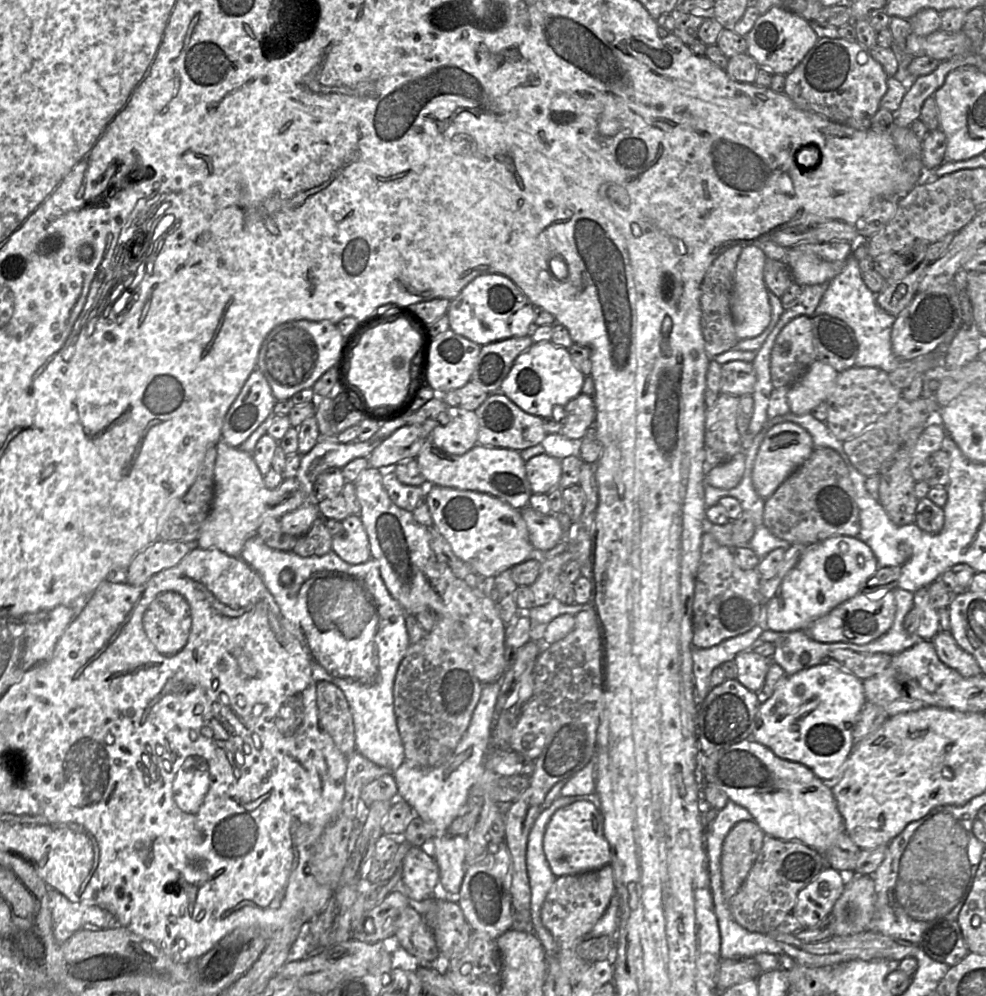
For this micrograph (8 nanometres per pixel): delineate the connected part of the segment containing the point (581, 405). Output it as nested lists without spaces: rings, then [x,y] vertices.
[[[580,394],[565,405],[565,424],[560,432],[567,439],[580,442],[586,431],[595,423],[594,398]]]

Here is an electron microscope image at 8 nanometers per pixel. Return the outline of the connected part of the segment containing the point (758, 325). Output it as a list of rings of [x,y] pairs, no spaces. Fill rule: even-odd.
[[[757,245],[744,247],[738,257],[731,308],[735,333],[739,340],[758,336],[766,329],[771,320],[771,305],[763,276],[766,260],[767,256]]]

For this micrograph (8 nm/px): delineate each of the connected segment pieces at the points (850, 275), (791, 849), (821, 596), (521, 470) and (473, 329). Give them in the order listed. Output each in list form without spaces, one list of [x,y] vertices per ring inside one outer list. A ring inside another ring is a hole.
[[[850,255],[845,268],[828,282],[827,289],[813,315],[827,314],[845,322],[854,332],[858,342],[856,367],[874,367],[887,373],[901,367],[902,361],[896,357],[891,346],[891,332],[896,317],[887,313],[876,302],[877,295],[865,285],[859,261]]]
[[[766,835],[763,846],[738,892],[729,902],[735,921],[748,931],[767,934],[775,931],[785,917],[792,913],[798,893],[810,884],[826,867],[822,854],[797,840],[782,840]]]
[[[833,536],[809,546],[794,569],[767,604],[767,626],[774,632],[805,631],[816,619],[866,589],[866,583],[879,568],[871,548],[858,537]]]
[[[428,438],[416,457],[427,485],[438,485],[458,490],[471,490],[490,494],[523,509],[529,504],[533,492],[526,476],[526,461],[519,451],[476,444],[463,455],[447,454]]]
[[[502,274],[479,275],[450,300],[446,313],[449,329],[480,346],[506,338],[528,336],[534,327],[533,305],[529,304],[524,292]]]

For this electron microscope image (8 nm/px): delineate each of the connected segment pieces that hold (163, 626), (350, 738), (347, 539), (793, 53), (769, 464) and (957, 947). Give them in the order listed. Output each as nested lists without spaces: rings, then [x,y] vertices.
[[[175,591],[159,594],[143,616],[144,631],[161,654],[174,655],[181,651],[189,638],[192,625],[190,606]]]
[[[319,681],[316,703],[320,727],[343,755],[350,756],[355,751],[354,724],[343,692],[330,682]]]
[[[349,515],[341,522],[341,531],[332,537],[331,550],[348,563],[358,564],[369,560],[369,539],[360,516]]]
[[[772,7],[761,14],[752,29],[744,36],[749,54],[758,66],[774,74],[790,73],[813,48],[819,39],[811,23],[803,17],[780,7]]]
[[[792,422],[778,423],[773,426],[760,445],[752,470],[752,483],[756,493],[767,500],[810,457],[813,451],[812,438],[801,426]]]
[[[943,920],[930,927],[918,946],[931,959],[954,966],[968,953],[961,928],[956,920]]]

